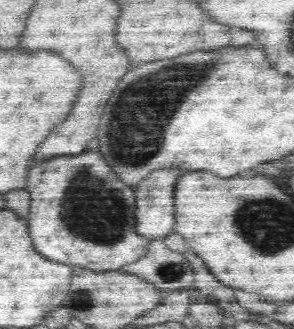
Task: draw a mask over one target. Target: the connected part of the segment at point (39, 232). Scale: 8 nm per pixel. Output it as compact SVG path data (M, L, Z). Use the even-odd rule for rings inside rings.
M81 153L77 157L37 163L27 175L27 191L31 195L27 233L31 237L33 249L41 257L67 267L108 272L134 263L147 252L150 241L141 238L133 230L134 189L123 185L123 182L113 175L113 171L103 163L99 153Z

